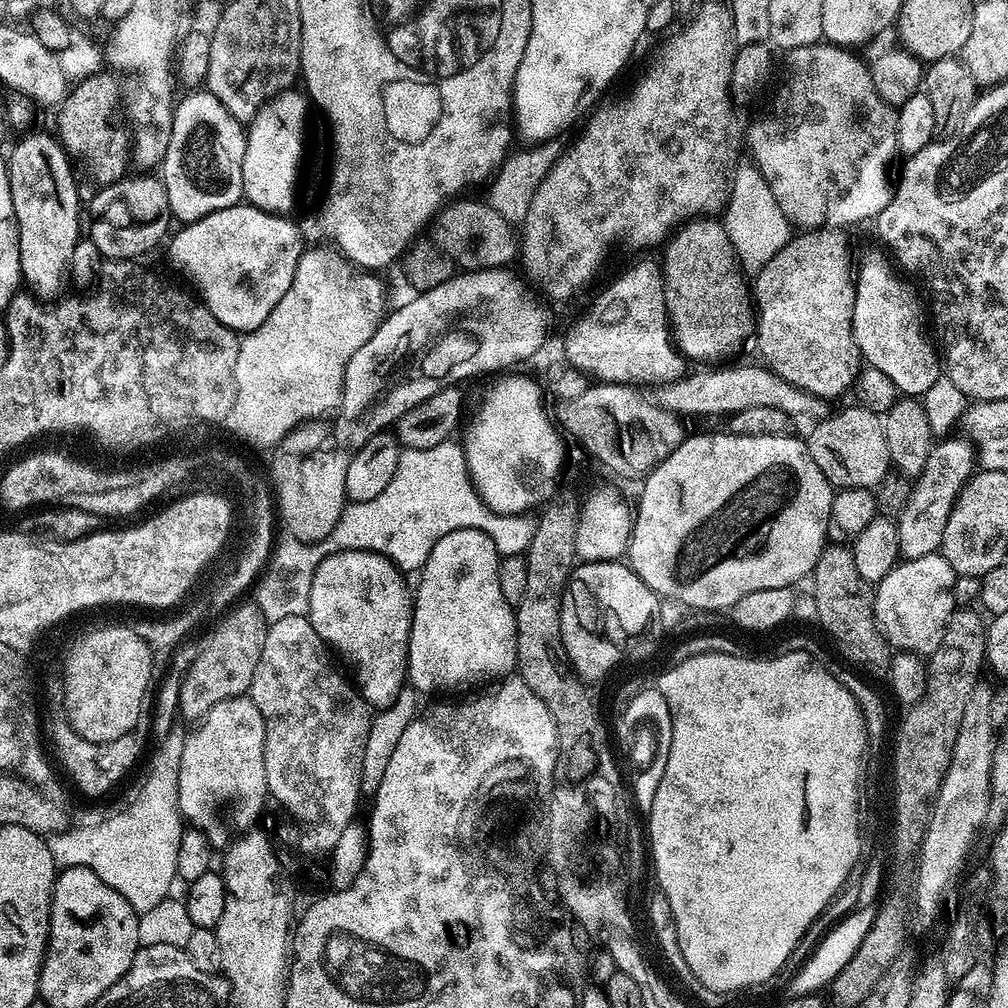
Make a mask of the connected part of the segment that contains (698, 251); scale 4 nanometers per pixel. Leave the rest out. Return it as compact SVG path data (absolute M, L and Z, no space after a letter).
M688 218L667 237L663 248L664 297L668 323L676 346L689 361L723 361L720 359L728 355L740 340L747 336L749 339L754 332L754 300L750 295L749 285L748 288L744 285L745 277L723 223L716 218Z

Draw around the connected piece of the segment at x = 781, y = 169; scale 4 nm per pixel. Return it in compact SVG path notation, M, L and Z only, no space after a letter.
M827 42L787 49L788 81L781 86L780 93L777 94L776 101L772 104L772 109L761 120L754 121L748 128L748 148L752 151L751 159L764 176L765 182L769 184L778 206L781 207L789 221L796 226L801 224L799 227L804 230L824 230L829 226L840 226L836 224L860 224L863 220L868 219L871 221L879 216L882 210L886 210L886 202L890 202L892 197L893 185L890 180L888 184L888 167L891 166L892 159L897 159L898 156L896 150L897 109L893 105L887 104L878 94L878 90L874 90L869 65L863 59L860 61L852 52L855 51Z

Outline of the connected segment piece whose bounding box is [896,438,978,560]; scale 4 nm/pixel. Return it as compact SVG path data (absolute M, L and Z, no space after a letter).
M944 438L933 443L926 458L922 474L915 477L912 493L904 504L896 520L896 529L900 539L900 555L904 560L922 558L931 552L940 552L940 543L950 518L950 510L964 489L964 483L971 478L978 468L978 455L971 439L952 440Z

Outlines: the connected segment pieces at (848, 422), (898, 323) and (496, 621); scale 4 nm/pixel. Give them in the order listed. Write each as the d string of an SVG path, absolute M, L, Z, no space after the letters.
M859 406L835 412L813 423L816 425L812 433L806 436L810 458L814 458L818 470L822 470L828 483L837 489L879 489L879 484L887 478L892 468L890 446L886 446L886 430L881 413Z
M880 252L866 253L860 260L860 269L856 268L854 272L854 338L867 367L882 370L882 374L894 382L897 393L920 398L934 386L934 382L942 379L942 356L934 340L932 345L928 337L930 316L925 301L924 304L920 301L921 293L916 293L894 267L893 261Z
M454 530L454 534L446 534L430 550L430 558L426 558L423 568L419 569L420 585L414 588L414 603L412 605L412 628L409 630L408 638L408 666L407 679L420 692L444 692L447 688L456 688L459 684L476 684L479 680L499 681L509 675L508 671L516 668L516 614L513 605L502 598L502 590L498 586L498 570L502 557L499 550L482 534L482 530Z

